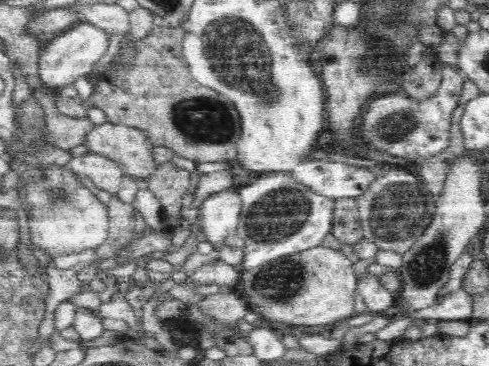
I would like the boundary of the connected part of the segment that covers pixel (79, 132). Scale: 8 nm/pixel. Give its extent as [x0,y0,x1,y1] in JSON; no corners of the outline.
[33,84,95,151]

